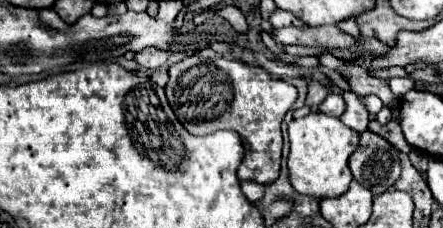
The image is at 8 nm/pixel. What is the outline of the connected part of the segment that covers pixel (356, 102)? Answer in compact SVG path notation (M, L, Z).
M344 92L342 96L344 96L344 100L346 100L346 110L344 110L344 114L340 116L340 120L342 120L348 128L352 128L352 130L356 130L356 132L368 130L368 110L366 110L366 106L364 106L364 98L358 96L358 94L354 94L354 92Z

